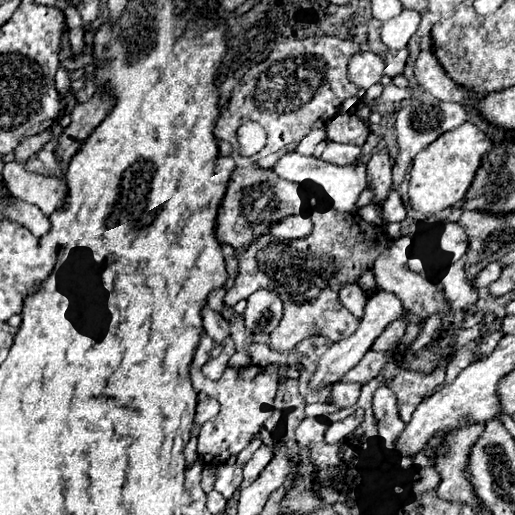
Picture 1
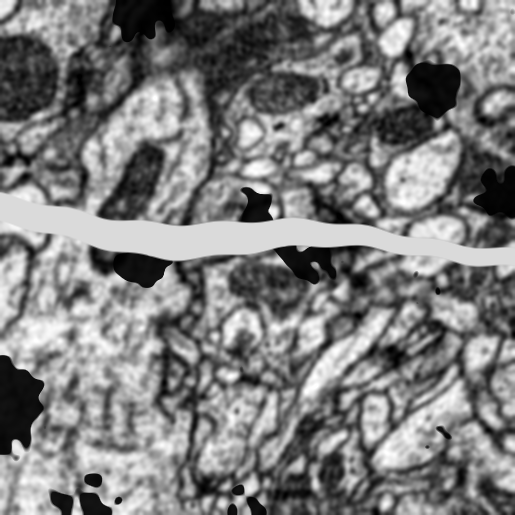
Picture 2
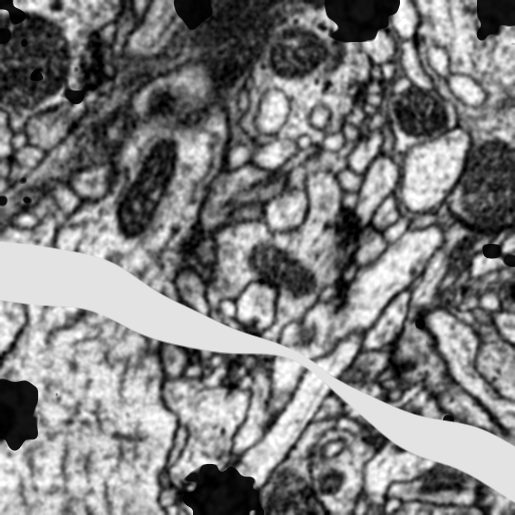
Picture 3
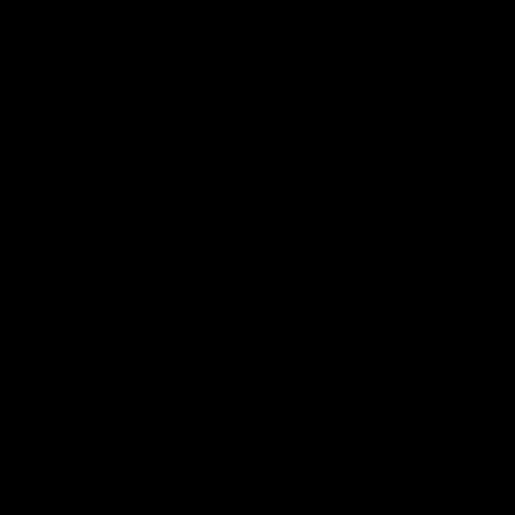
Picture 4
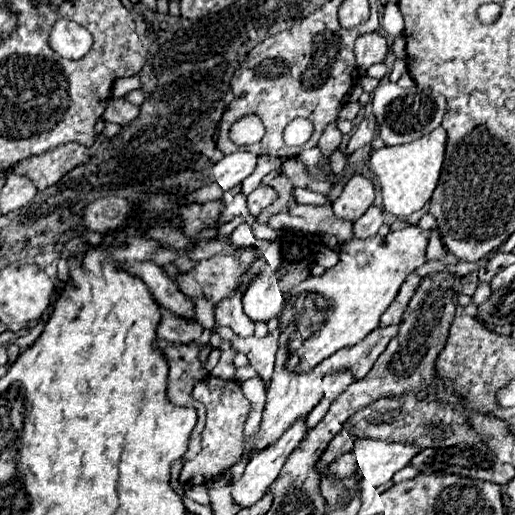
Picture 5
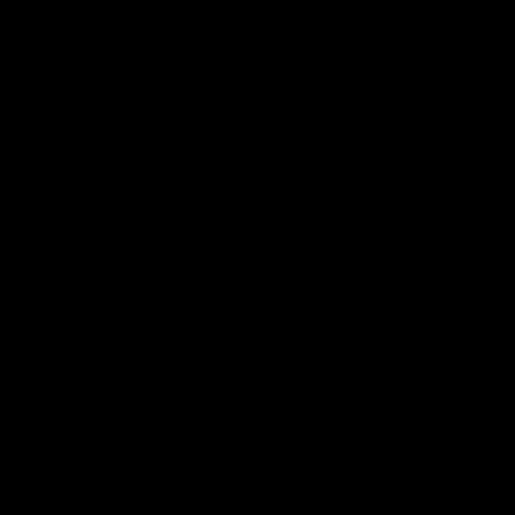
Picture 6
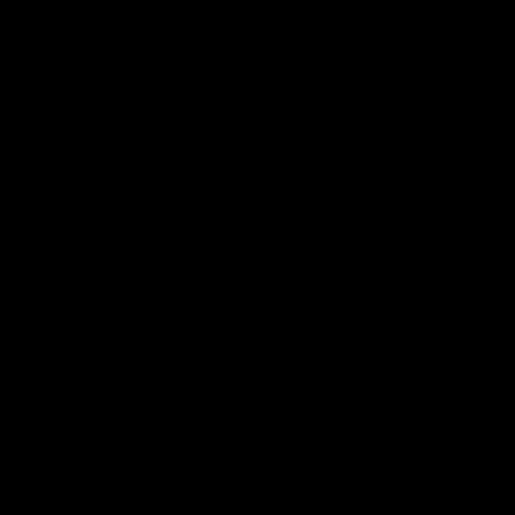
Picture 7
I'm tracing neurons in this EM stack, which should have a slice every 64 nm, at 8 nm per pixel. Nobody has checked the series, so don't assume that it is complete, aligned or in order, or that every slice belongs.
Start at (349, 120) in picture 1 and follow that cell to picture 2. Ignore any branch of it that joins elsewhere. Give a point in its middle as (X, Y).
(322, 143)

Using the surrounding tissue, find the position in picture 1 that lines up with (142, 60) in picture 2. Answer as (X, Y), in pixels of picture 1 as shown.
(131, 75)

